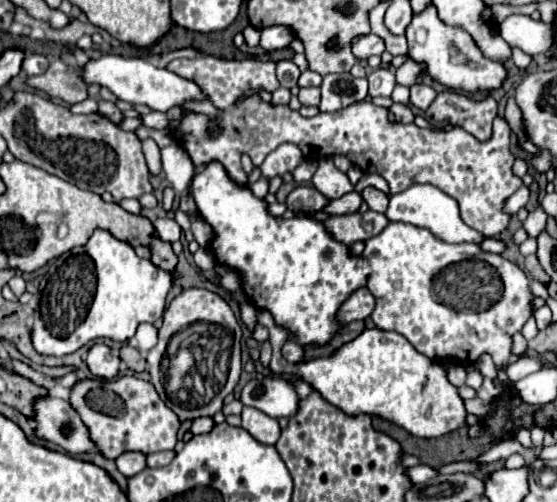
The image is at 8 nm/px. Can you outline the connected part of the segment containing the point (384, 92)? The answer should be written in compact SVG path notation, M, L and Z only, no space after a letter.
M376 68L368 76L368 84L368 96L390 96L396 86L396 78L388 68Z

